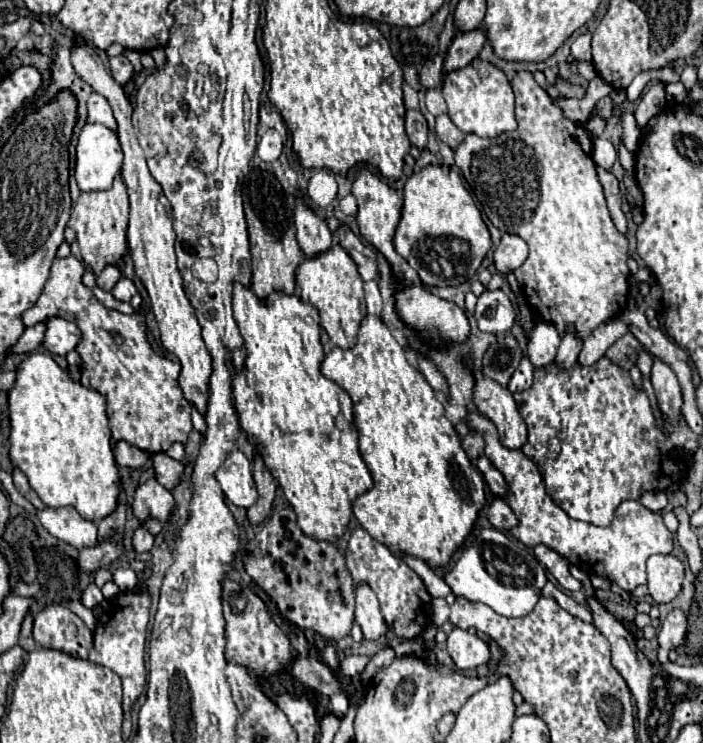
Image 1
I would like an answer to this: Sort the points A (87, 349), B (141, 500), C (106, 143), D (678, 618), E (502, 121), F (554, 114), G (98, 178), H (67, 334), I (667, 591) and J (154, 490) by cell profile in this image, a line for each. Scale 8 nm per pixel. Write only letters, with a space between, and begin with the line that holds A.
A
B J
C G
D
E
F
H
I

